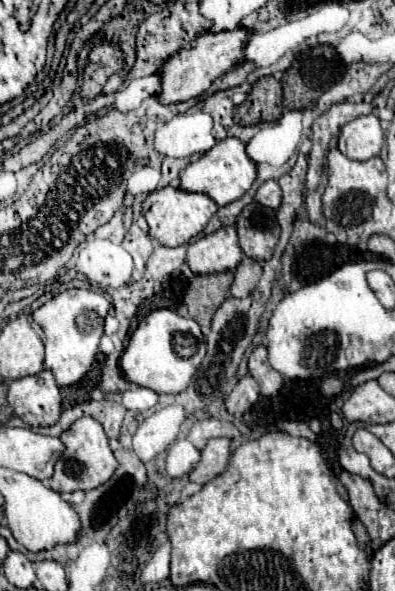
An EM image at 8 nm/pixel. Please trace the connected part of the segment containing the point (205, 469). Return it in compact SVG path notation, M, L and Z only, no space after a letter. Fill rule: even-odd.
M227 438L209 440L209 444L201 450L201 462L189 474L191 482L207 484L215 476L219 476L225 470L227 462L229 462L229 456L231 456L229 444L231 444L231 440L227 440Z

